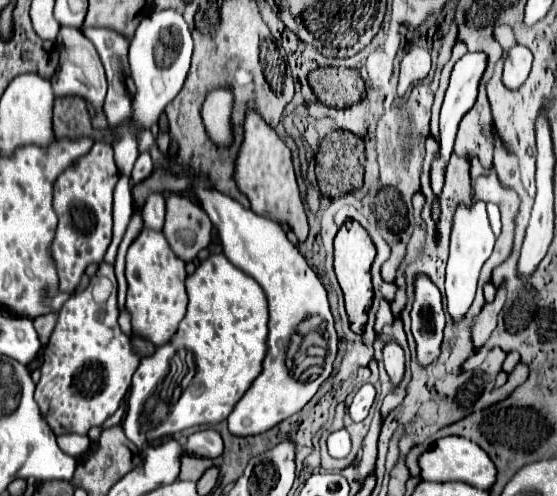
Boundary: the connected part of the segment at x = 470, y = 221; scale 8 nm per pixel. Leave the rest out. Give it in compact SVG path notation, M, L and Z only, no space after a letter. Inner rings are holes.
M476 202L470 206L458 206L454 214L454 226L450 236L450 258L446 266L446 310L452 316L452 322L458 324L464 314L468 312L474 294L476 294L476 282L482 264L488 260L492 248L494 248L494 232L488 222L486 204Z

